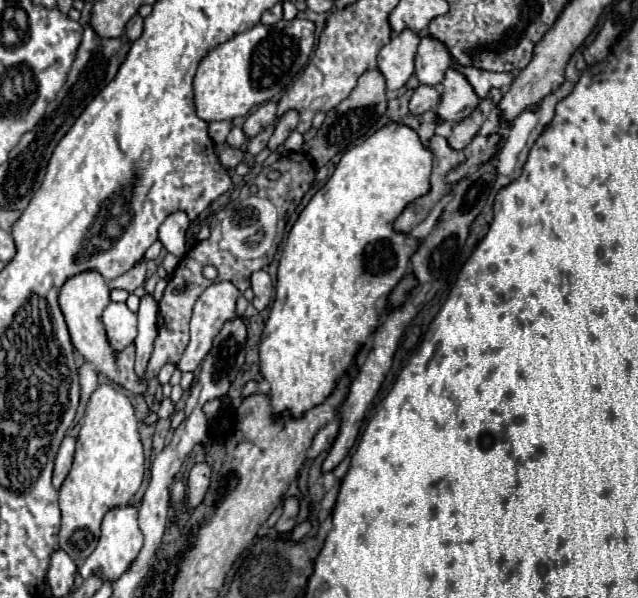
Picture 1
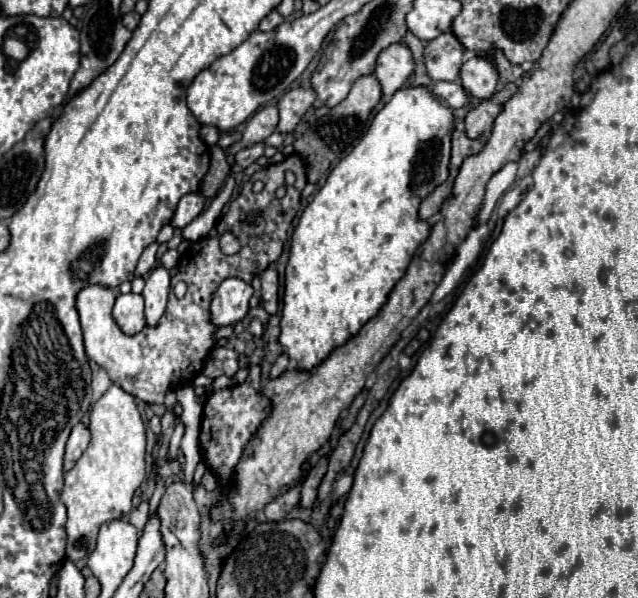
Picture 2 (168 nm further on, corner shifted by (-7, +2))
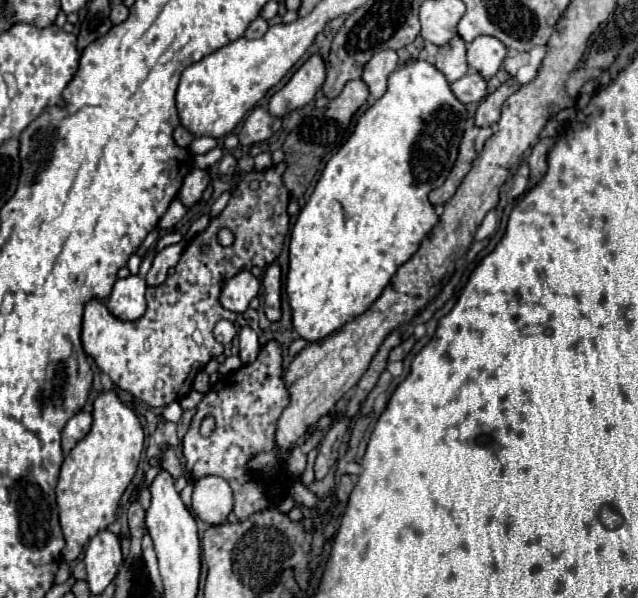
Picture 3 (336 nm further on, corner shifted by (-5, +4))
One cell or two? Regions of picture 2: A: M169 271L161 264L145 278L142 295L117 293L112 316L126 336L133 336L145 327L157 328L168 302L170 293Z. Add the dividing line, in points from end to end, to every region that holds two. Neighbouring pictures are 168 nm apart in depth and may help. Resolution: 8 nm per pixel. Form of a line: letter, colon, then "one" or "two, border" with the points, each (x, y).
A: two, border (142, 295), (143, 311), (146, 326)

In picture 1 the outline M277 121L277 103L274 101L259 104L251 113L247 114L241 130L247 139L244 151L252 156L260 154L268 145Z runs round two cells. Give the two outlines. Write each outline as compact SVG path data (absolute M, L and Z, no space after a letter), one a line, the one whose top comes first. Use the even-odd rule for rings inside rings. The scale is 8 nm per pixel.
M274 101L259 104L251 113L247 114L241 130L246 139L253 138L262 133L265 128L270 127L277 121L277 103Z
M273 123L270 127L265 128L262 133L257 136L253 136L253 138L247 139L247 143L244 145L244 151L249 152L252 156L256 156L260 154L262 150L268 145L268 141L270 136L273 134L273 130L275 127L275 123Z

